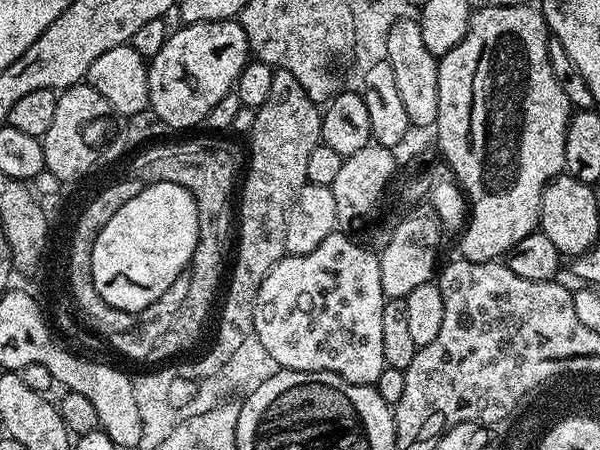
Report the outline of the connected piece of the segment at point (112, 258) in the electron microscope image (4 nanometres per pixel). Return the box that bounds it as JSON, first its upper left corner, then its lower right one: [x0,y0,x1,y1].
[92,182,198,315]

